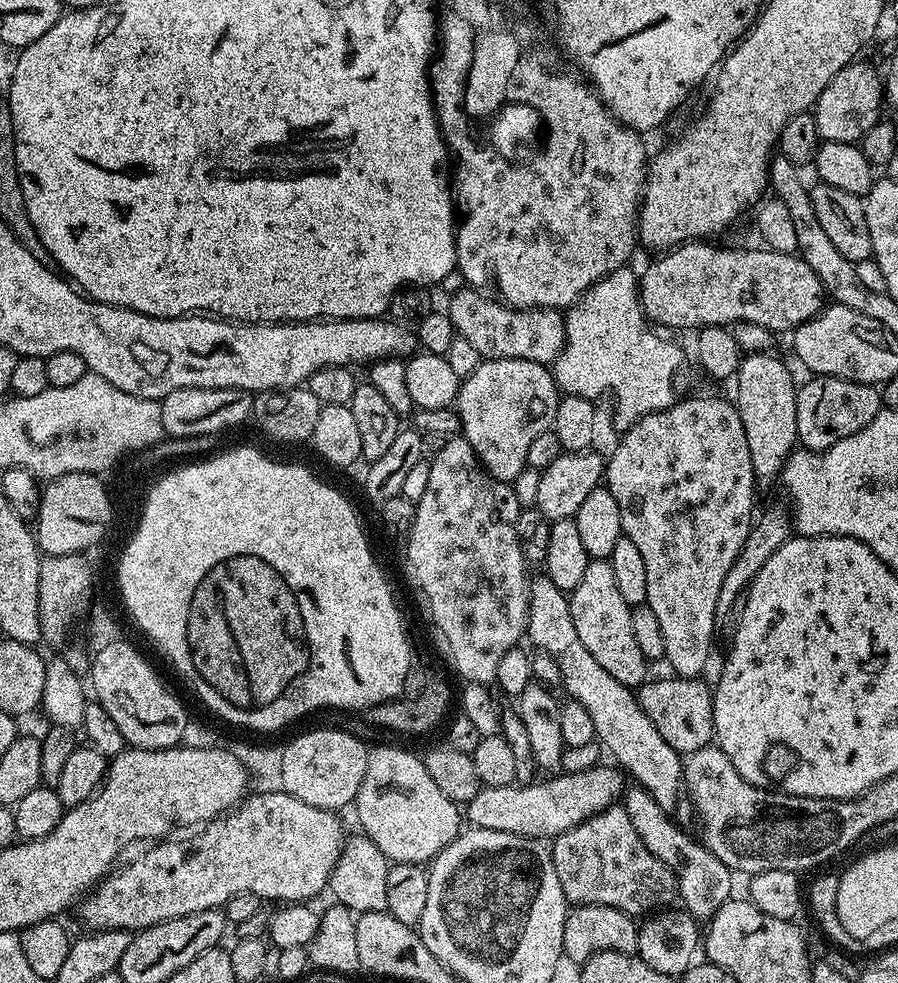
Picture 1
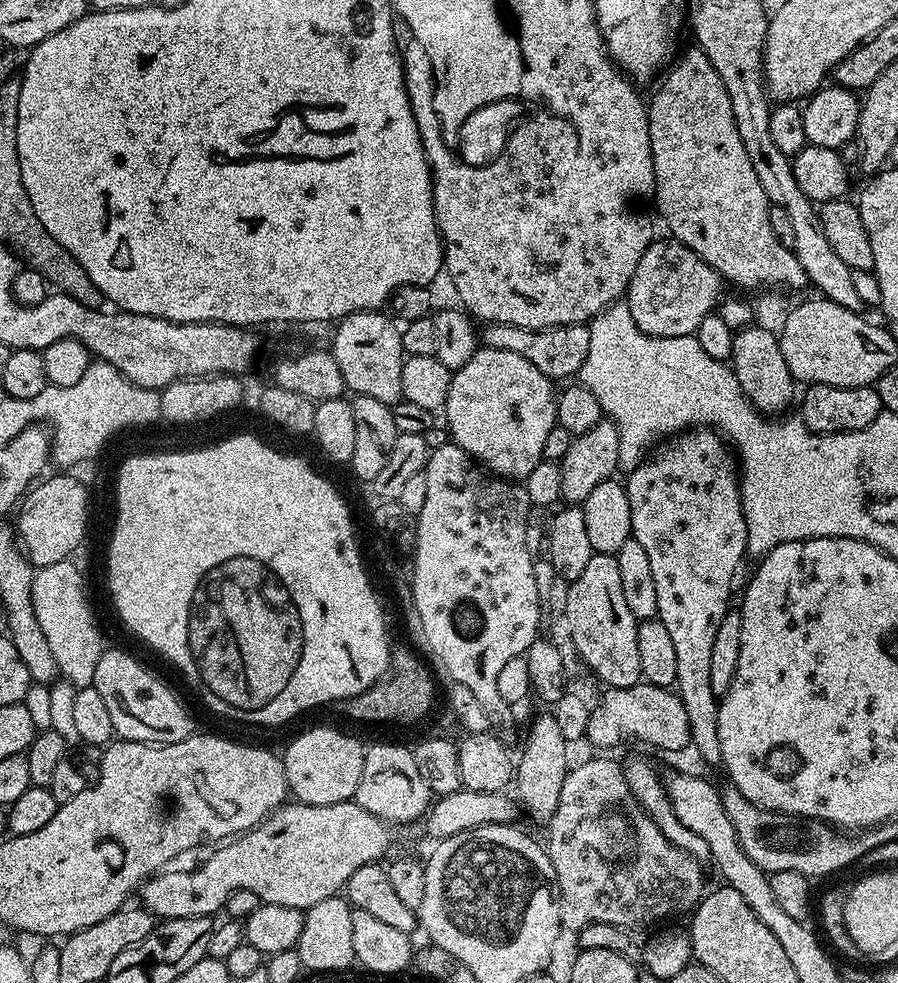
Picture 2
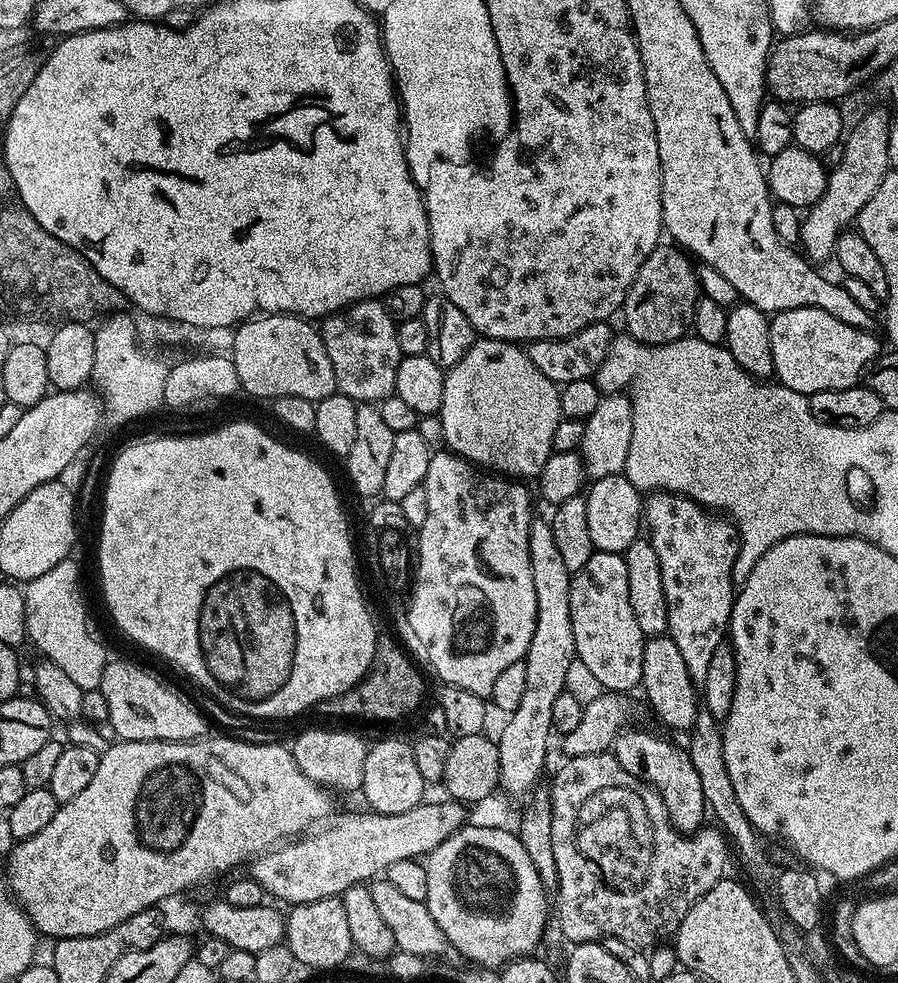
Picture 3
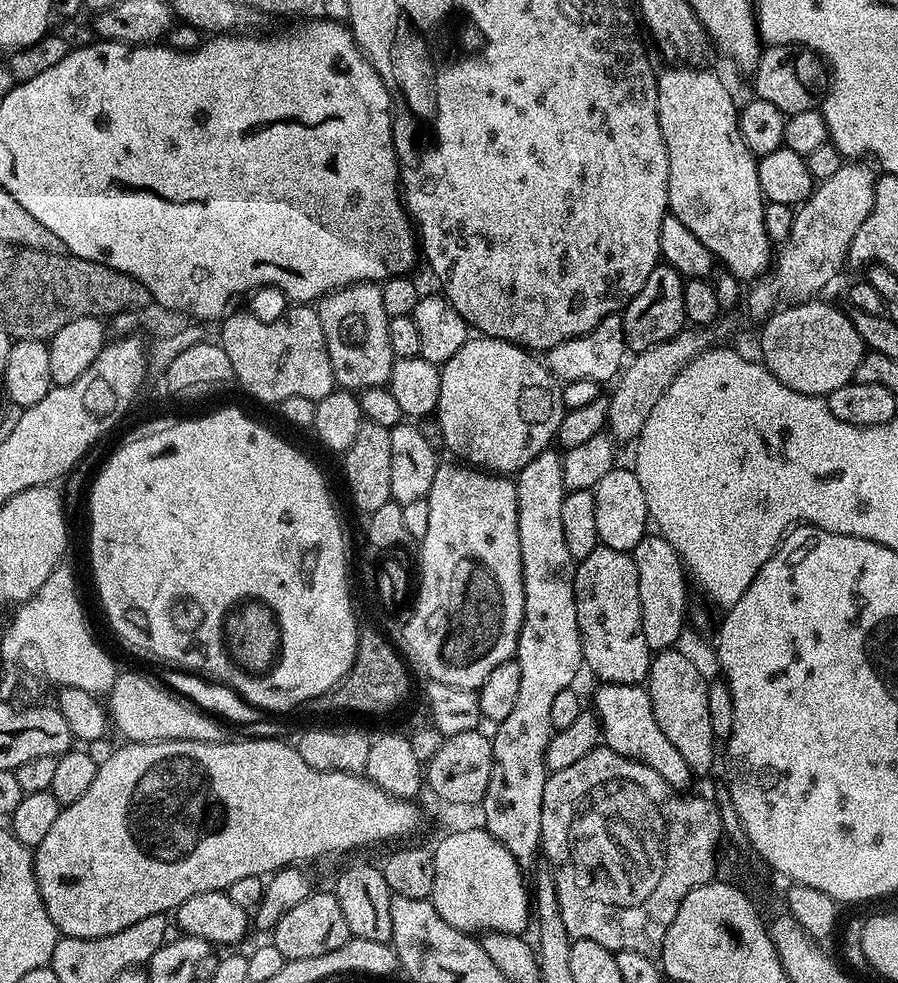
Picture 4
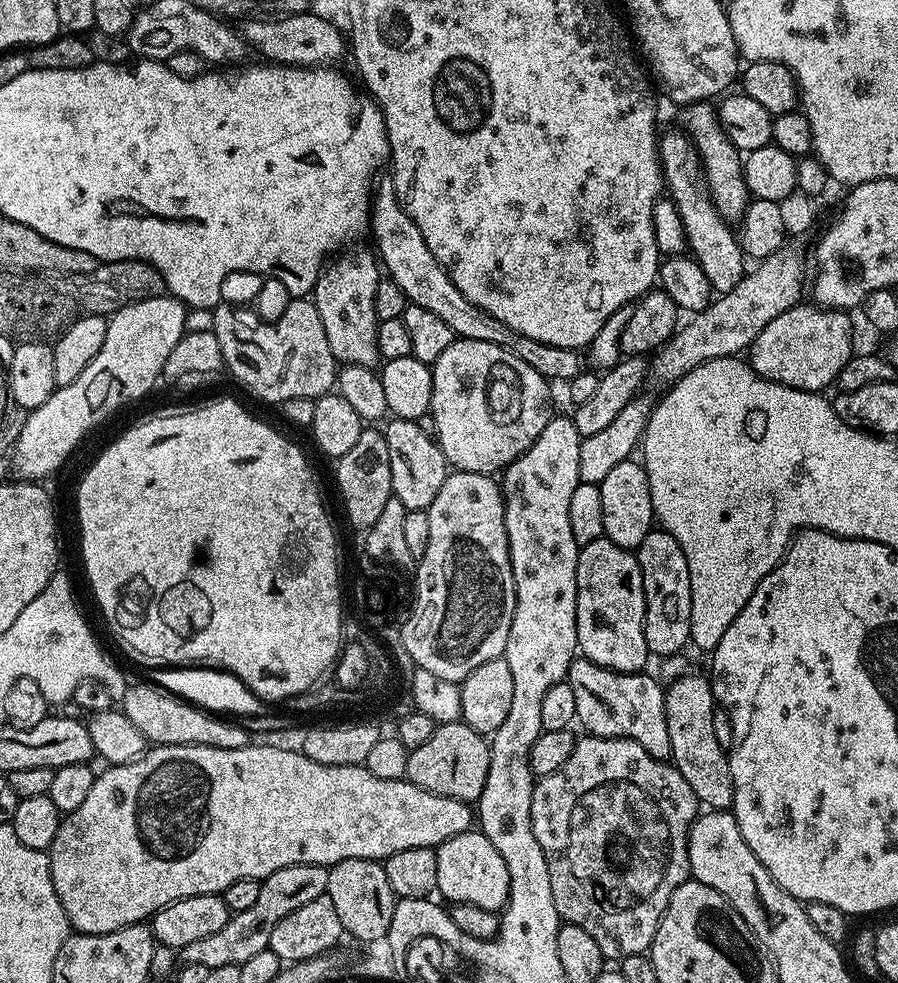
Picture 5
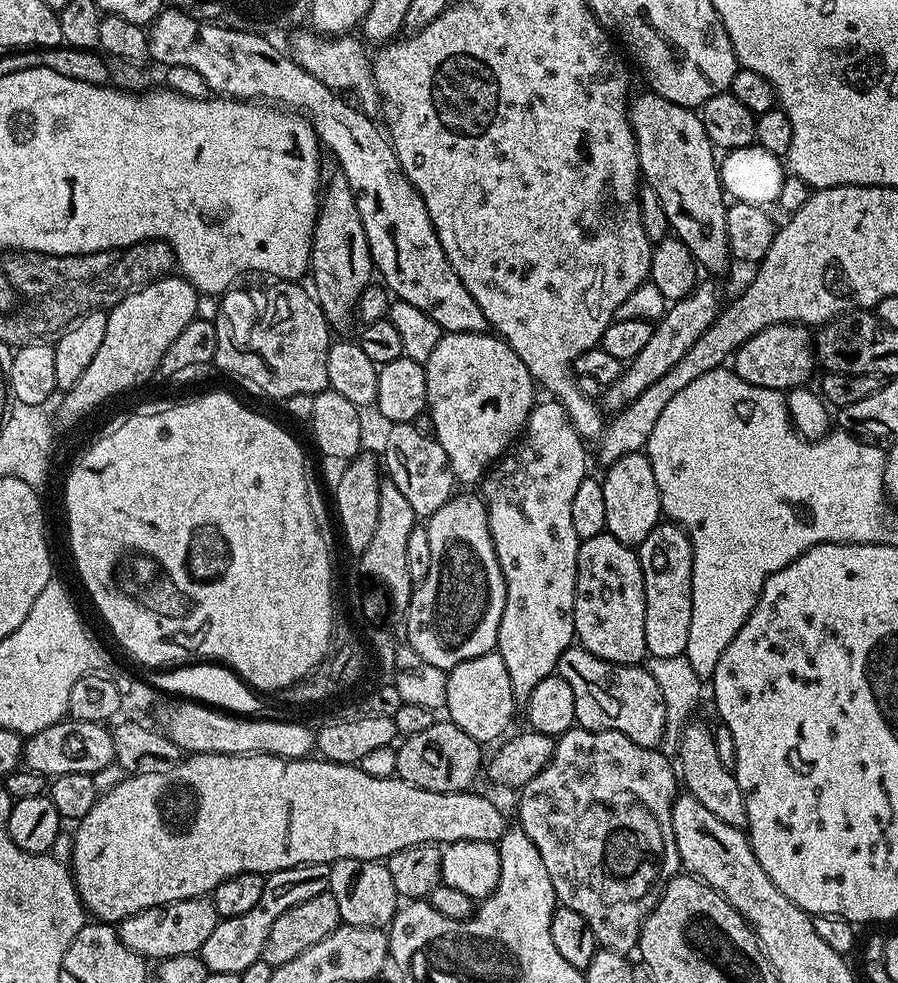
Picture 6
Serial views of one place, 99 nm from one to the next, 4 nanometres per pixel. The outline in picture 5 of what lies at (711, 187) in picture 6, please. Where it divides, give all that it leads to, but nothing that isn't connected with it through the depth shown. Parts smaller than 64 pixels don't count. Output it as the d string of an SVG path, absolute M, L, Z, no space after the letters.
M682 130L668 132L659 137L660 168L664 172L667 195L676 203L678 214L682 216L682 226L686 230L691 255L700 263L713 293L723 294L734 290L742 282L746 271L746 257L737 233L713 206L712 196L703 180L699 156L687 133Z

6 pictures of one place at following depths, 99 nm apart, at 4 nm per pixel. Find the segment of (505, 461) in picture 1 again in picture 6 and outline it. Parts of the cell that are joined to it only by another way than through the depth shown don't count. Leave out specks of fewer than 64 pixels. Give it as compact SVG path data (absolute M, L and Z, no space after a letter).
M449 332L441 335L430 358L424 365L426 374L427 411L432 412L432 428L436 441L446 450L450 470L457 481L472 484L481 479L514 441L523 433L533 404L537 403L537 385L526 370L522 358L514 354L509 344L496 334Z

